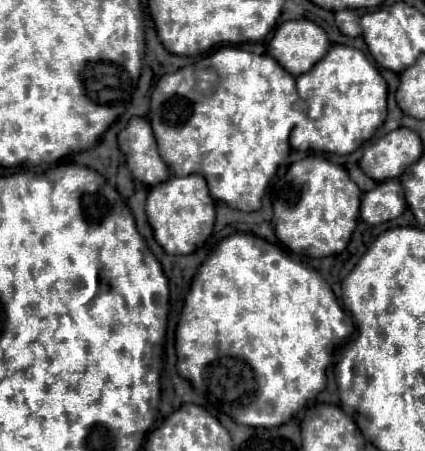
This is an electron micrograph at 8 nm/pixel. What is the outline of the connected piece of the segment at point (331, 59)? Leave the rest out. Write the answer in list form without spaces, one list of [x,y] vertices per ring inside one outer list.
[[[334,44],[324,60],[296,78],[296,88],[300,98],[310,106],[310,120],[308,126],[292,130],[290,144],[294,150],[350,154],[362,142],[370,140],[386,120],[387,84],[378,68],[358,48]]]

